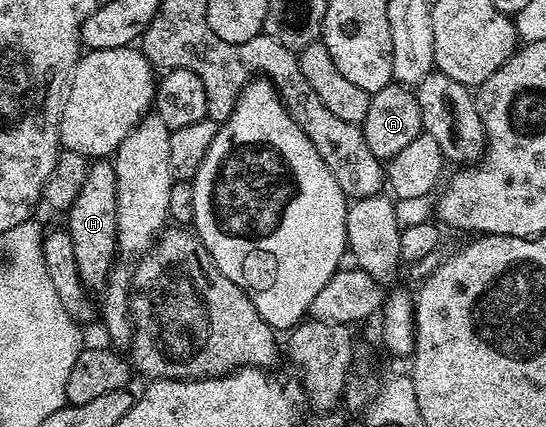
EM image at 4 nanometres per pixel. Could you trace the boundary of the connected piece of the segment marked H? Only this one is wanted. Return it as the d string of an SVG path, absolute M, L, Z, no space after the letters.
M100 158L89 163L86 182L82 182L82 190L78 198L74 198L74 206L68 209L66 219L66 231L70 234L70 242L74 242L74 262L78 266L78 278L85 289L103 289L118 260L118 182L116 169L107 159Z

